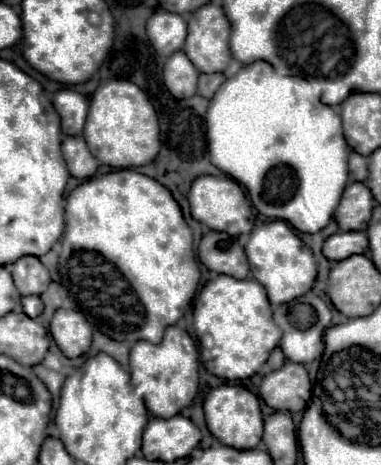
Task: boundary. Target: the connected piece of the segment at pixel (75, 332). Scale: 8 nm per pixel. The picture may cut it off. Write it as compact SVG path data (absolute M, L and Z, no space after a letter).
M58 309L50 321L50 333L70 359L84 355L92 343L92 327L80 311Z

